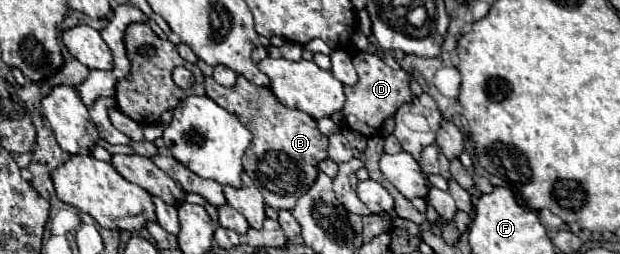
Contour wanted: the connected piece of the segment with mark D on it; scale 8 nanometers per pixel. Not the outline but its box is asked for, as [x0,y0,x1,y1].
[342,53,412,137]

